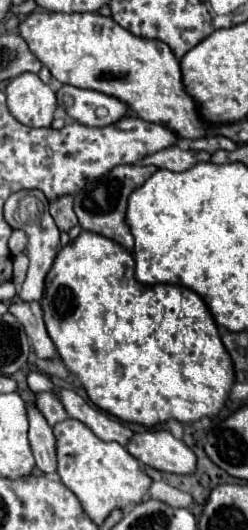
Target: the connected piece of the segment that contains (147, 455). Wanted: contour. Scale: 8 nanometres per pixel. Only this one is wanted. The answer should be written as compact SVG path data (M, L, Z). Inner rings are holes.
M166 429L136 433L126 449L146 467L162 473L192 475L196 471L194 451Z

